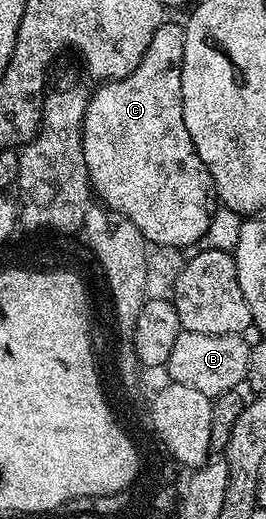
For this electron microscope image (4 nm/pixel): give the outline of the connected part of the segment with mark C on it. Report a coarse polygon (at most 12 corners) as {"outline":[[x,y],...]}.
{"outline":[[184,24],[91,91],[92,192],[155,247],[209,229],[185,129]]}

